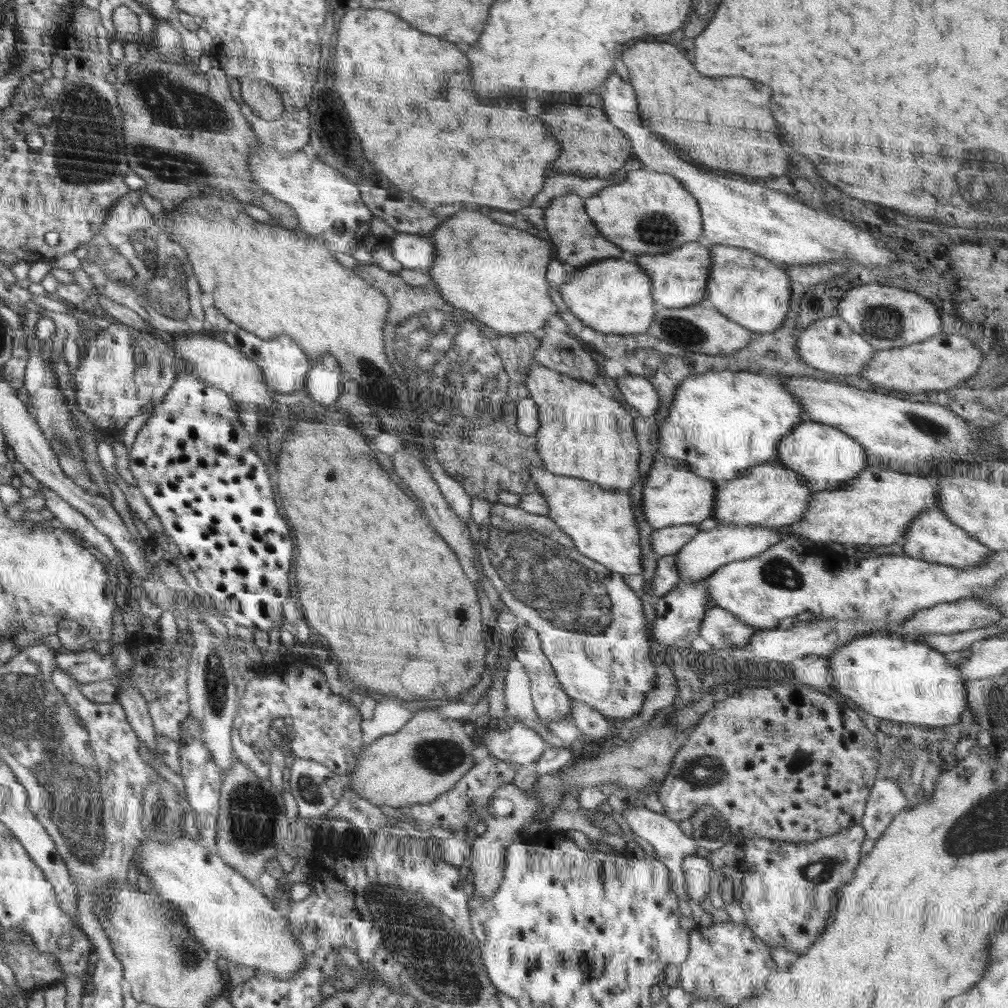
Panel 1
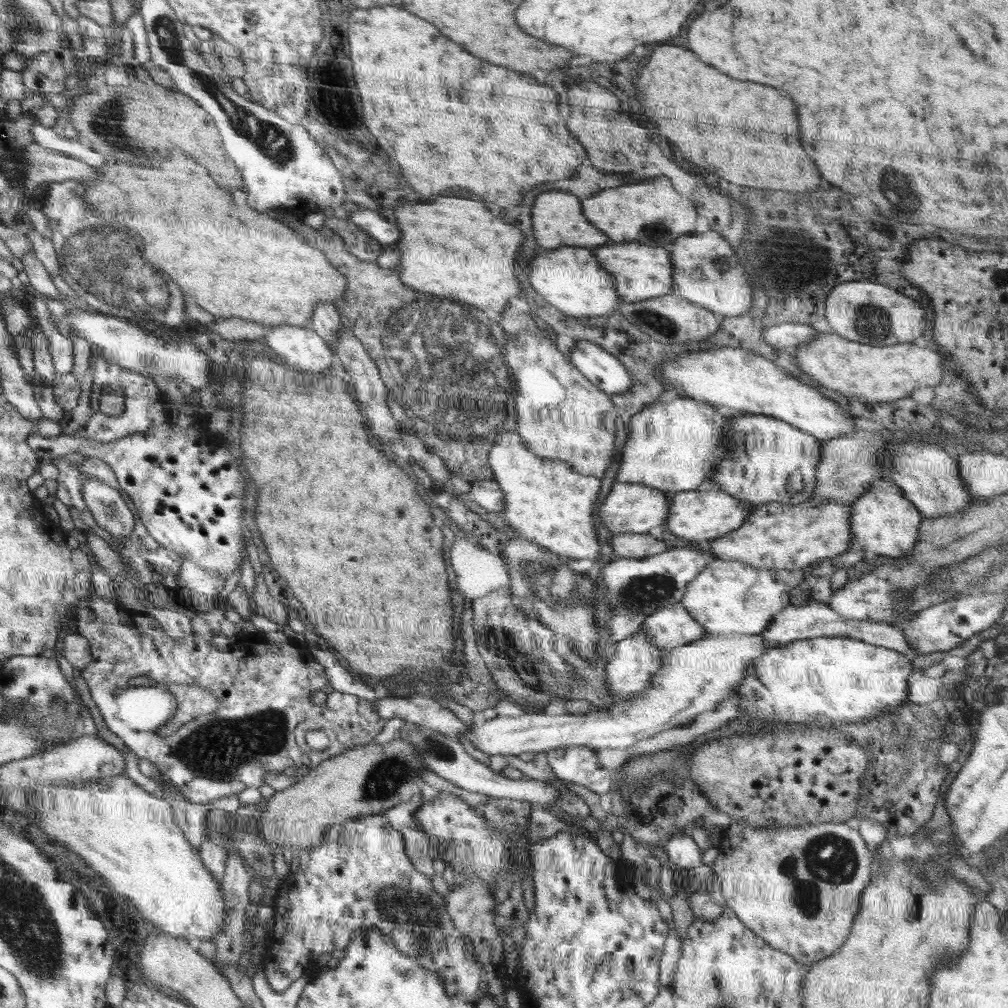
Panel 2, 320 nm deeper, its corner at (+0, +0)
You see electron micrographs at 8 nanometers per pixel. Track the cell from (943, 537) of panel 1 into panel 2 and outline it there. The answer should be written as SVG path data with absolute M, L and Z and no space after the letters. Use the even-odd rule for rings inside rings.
M880 479L874 481L866 493L862 493L851 503L851 540L870 555L884 555L885 557L904 557L911 553L912 547L919 541L919 526L924 516L903 494L902 489L894 483Z

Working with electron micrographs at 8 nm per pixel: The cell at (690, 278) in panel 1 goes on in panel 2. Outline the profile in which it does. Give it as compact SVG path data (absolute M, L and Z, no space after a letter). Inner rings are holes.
M610 244L596 248L595 252L599 265L611 274L621 303L646 301L674 292L669 250L648 248L642 244Z

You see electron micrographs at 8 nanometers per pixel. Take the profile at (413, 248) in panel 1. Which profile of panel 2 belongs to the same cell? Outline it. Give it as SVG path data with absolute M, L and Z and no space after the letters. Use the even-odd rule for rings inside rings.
M370 208L352 211L348 220L354 222L383 246L394 245L396 241L402 238L402 231L400 231L400 227L394 220L389 221L379 212Z

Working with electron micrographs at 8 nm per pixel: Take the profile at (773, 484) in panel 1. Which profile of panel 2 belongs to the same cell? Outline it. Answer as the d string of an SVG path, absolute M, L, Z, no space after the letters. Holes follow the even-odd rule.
M706 486L703 489L675 493L663 525L674 536L701 544L708 539L724 536L738 529L754 508L755 506L749 502L738 500L723 490L717 490L717 488L714 490L710 486Z

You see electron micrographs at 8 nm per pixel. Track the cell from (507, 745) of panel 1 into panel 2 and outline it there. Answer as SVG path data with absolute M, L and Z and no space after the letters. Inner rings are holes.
M418 694L410 698L386 696L379 698L375 706L380 718L386 719L386 722L389 719L399 718L412 725L428 727L446 736L458 737L471 728L462 723L452 711L427 696Z

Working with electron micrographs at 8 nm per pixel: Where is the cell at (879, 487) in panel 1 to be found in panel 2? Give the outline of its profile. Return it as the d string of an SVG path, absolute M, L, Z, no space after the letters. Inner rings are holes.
M811 499L797 505L784 504L779 502L769 502L755 506L747 519L738 529L731 533L708 539L701 543L709 548L718 559L738 560L749 563L756 569L783 569L795 570L804 569L809 564L817 563L822 558L835 557L843 553L851 540L851 503L848 502L821 502L813 504Z

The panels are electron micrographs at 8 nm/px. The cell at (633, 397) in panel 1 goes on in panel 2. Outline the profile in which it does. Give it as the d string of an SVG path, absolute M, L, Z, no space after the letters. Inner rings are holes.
M577 339L575 348L570 351L569 361L588 381L610 396L623 393L632 386L626 367L593 342Z

